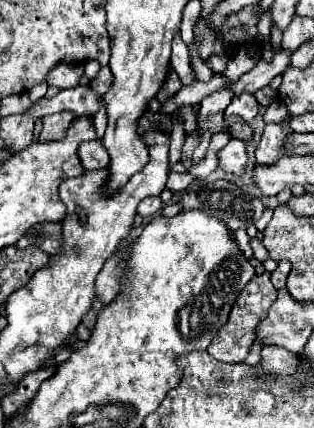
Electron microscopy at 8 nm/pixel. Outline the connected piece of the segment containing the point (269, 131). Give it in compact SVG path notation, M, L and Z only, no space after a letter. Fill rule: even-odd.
M267 123L265 129L263 129L261 143L259 143L259 147L255 149L257 163L273 163L273 161L277 161L277 157L283 157L281 139L285 139L287 133L289 133L289 131L283 129L281 125L277 125L277 123Z

